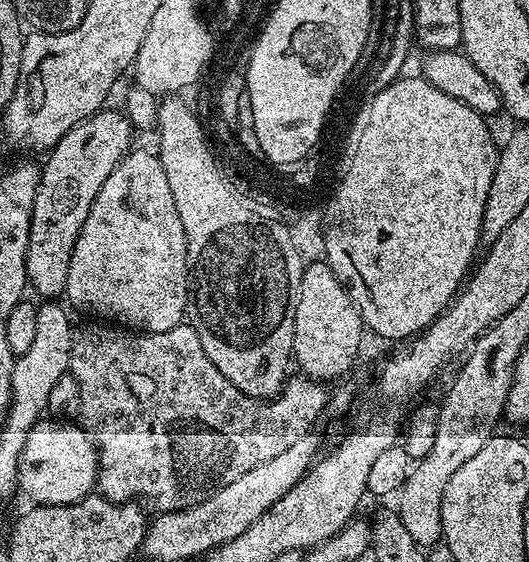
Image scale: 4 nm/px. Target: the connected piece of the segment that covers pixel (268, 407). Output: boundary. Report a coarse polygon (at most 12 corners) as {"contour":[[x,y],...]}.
{"contour":[[182,323],[78,332],[96,492],[203,503],[307,436],[322,382],[249,397]]}

